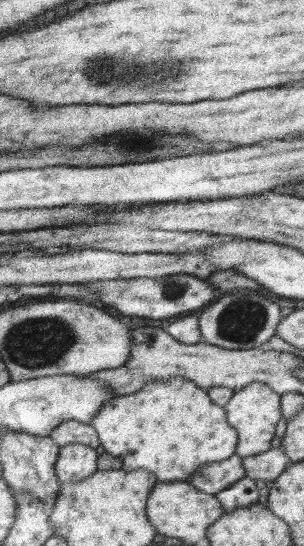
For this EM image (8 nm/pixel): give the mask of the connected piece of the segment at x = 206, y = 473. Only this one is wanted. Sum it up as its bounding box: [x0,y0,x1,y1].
[187,454,246,494]

